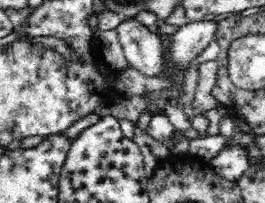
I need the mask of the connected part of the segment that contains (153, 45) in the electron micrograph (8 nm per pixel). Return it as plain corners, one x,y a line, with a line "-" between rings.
133,18
128,21
121,19
116,32
130,67
152,78
166,76
167,58
163,55
165,51
157,34

